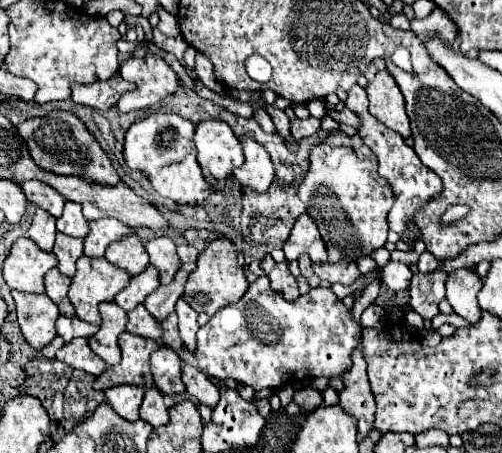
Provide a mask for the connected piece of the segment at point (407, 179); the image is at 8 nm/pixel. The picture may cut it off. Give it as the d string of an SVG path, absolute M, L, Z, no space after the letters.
M359 85L351 87L351 89L349 89L349 97L345 99L345 107L351 111L355 111L355 113L359 113L359 119L361 119L361 123L363 123L363 125L359 127L359 133L361 133L365 145L369 145L371 151L373 151L373 153L377 155L377 159L379 159L379 175L385 177L385 179L391 183L393 193L395 193L395 203L393 203L393 209L389 211L389 227L391 227L391 231L403 235L405 243L411 245L411 239L407 237L407 233L409 233L409 229L407 229L407 219L413 219L415 211L417 211L419 207L427 205L427 201L429 201L435 193L439 193L439 189L441 189L443 185L441 185L439 177L437 177L435 173L431 173L431 169L427 169L427 167L419 161L419 157L417 157L417 153L413 151L413 147L407 147L407 145L405 145L405 141L403 141L403 137L399 137L399 133L391 133L391 129L387 129L385 125L379 125L379 123L367 113L367 105L369 105L369 101L367 101L365 89L361 89Z

